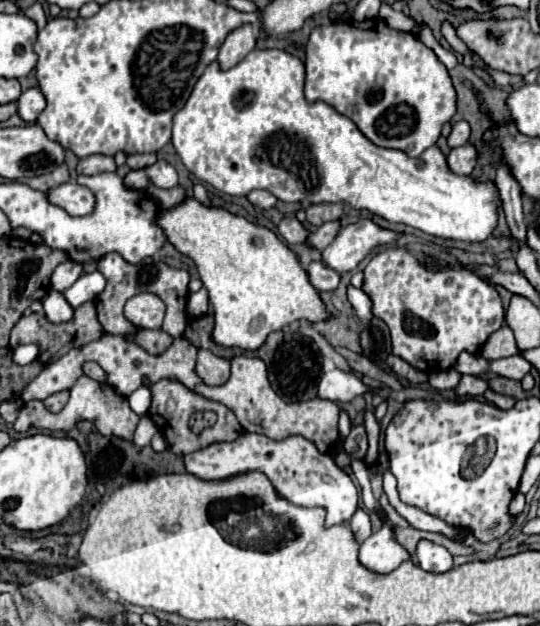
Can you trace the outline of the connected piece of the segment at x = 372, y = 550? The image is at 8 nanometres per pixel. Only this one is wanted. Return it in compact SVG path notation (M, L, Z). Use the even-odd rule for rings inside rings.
M388 520L383 522L379 532L373 532L359 548L361 564L379 574L387 574L395 570L403 560L409 558L411 558L409 552L397 542Z

